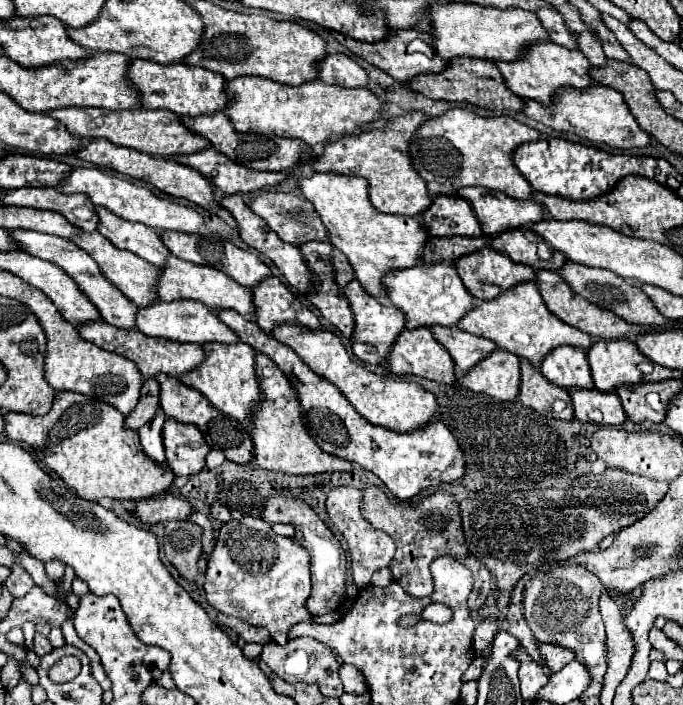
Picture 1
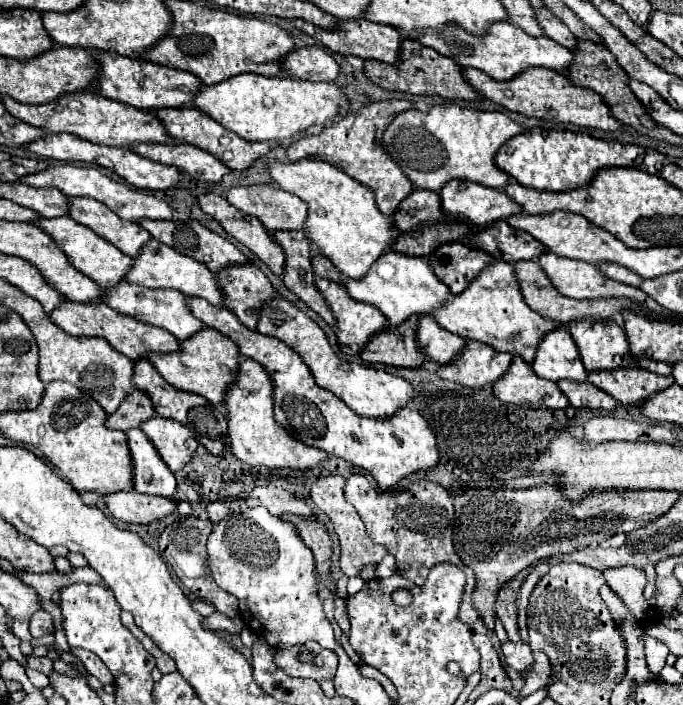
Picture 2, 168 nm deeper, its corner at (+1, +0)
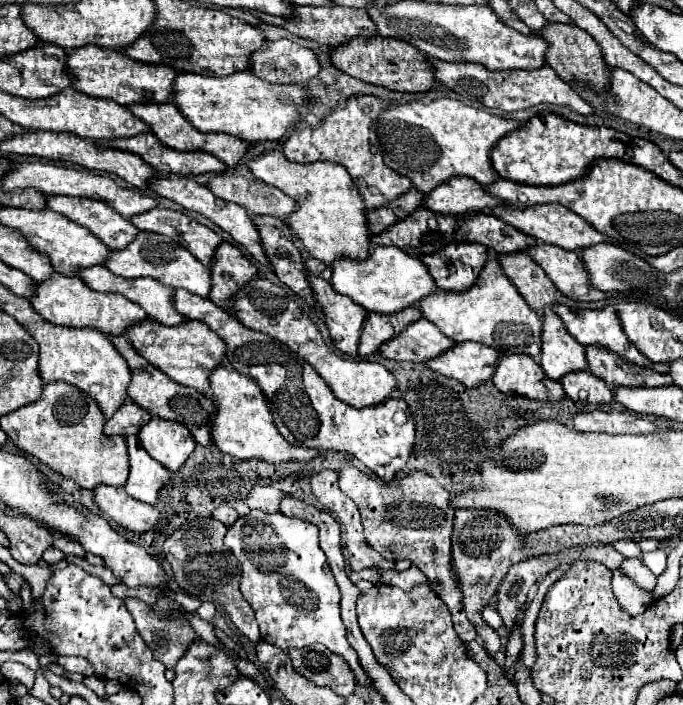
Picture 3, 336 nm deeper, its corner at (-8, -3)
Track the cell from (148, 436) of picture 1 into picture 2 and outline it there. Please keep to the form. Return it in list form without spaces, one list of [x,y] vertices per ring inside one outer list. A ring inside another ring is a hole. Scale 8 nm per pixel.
[[[130,429],[128,433],[128,449],[134,469],[134,491],[144,495],[160,495],[166,499],[174,499],[178,503],[178,513],[190,513],[190,503],[178,499],[174,473],[168,471],[166,463],[160,459],[158,451],[148,443],[146,435],[140,429]]]

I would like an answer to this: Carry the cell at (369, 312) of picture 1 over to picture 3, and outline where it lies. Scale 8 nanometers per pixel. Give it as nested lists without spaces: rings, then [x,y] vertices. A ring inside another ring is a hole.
[[[309,276],[309,282],[311,282],[317,302],[325,314],[325,322],[329,326],[329,332],[331,332],[331,338],[333,338],[337,350],[357,358],[359,336],[365,326],[367,310],[361,308],[359,304],[355,304],[351,298],[335,292],[327,280]]]

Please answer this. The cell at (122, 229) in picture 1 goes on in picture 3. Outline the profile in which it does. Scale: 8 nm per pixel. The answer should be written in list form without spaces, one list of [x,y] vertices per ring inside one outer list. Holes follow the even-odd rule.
[[[47,196],[47,208],[85,226],[111,250],[123,250],[123,246],[129,246],[129,242],[139,234],[131,220],[117,214],[105,202],[97,202],[93,198]]]

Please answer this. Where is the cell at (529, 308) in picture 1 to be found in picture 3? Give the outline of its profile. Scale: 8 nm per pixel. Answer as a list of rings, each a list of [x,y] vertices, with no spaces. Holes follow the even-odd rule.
[[[495,256],[487,260],[469,290],[461,294],[437,290],[419,304],[423,318],[429,318],[453,342],[481,342],[499,354],[529,354],[539,360],[543,318],[535,310],[529,310],[529,304],[519,296],[513,282],[505,278],[501,262]]]

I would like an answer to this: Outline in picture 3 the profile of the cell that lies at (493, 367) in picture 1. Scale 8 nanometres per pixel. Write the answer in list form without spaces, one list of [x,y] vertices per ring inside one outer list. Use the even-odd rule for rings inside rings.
[[[461,342],[427,364],[431,370],[437,370],[439,374],[455,378],[473,388],[495,374],[499,358],[501,354],[489,346],[481,346],[479,342]]]

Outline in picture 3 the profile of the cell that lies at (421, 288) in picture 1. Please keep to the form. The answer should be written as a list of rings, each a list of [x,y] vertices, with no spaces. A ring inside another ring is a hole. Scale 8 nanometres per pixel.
[[[373,246],[371,256],[365,262],[347,258],[337,260],[333,264],[331,284],[339,294],[349,296],[365,310],[379,314],[395,314],[397,310],[405,310],[405,306],[413,306],[437,290],[437,284],[433,282],[425,264],[419,258],[397,250],[397,246]]]

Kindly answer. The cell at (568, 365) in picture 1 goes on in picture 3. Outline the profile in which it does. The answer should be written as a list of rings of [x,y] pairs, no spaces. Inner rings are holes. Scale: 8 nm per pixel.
[[[551,308],[543,310],[541,342],[541,368],[547,378],[559,380],[565,374],[587,370],[585,346],[569,336],[565,324]]]

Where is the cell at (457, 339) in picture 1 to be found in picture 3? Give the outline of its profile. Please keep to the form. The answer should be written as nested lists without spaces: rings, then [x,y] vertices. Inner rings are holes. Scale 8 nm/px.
[[[421,318],[407,326],[399,336],[381,346],[379,354],[391,360],[405,360],[415,364],[425,364],[453,346],[453,340],[445,338],[437,326],[427,318]]]

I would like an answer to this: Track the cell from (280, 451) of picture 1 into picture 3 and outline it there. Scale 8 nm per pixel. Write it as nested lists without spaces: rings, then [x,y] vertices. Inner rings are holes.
[[[217,366],[211,374],[211,388],[213,398],[217,404],[217,416],[213,422],[213,442],[221,452],[227,452],[229,456],[235,456],[239,460],[263,460],[269,464],[281,464],[281,462],[309,462],[315,456],[319,456],[319,450],[309,448],[297,448],[291,446],[277,430],[271,410],[265,402],[265,394],[261,394],[261,388],[253,378],[245,378],[245,374],[237,374],[231,366]]]

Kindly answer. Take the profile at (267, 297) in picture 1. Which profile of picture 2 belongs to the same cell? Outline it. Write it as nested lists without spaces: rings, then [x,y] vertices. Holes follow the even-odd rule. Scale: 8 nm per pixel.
[[[254,263],[228,265],[216,273],[216,281],[224,293],[224,307],[230,309],[248,329],[256,329],[256,317],[246,311],[256,309],[256,305],[262,307],[264,301],[278,295],[268,277]],[[228,275],[232,277],[232,283],[226,283]]]

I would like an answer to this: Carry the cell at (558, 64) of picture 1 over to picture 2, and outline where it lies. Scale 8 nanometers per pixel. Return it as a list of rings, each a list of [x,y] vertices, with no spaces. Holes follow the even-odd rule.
[[[508,21],[492,23],[484,35],[468,33],[466,29],[458,27],[456,23],[448,23],[440,29],[424,29],[424,31],[422,29],[420,31],[404,31],[404,29],[396,27],[396,31],[400,33],[400,37],[420,41],[422,45],[432,47],[440,55],[450,57],[456,65],[462,65],[462,67],[468,65],[468,67],[480,69],[496,81],[508,81],[514,75],[520,75],[522,71],[526,71],[530,67],[548,67],[558,73],[566,73],[568,65],[572,63],[570,49],[560,47],[558,43],[552,43],[546,37],[532,37],[532,35],[520,31],[520,27],[512,27]]]

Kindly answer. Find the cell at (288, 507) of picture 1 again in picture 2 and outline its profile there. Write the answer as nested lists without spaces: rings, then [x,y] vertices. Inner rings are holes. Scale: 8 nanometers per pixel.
[[[266,485],[266,487],[254,487],[246,499],[248,507],[266,507],[272,515],[282,515],[282,513],[296,513],[296,515],[304,515],[304,517],[314,517],[310,507],[306,503],[300,503],[298,497],[294,497],[292,493],[278,489],[274,485]]]

